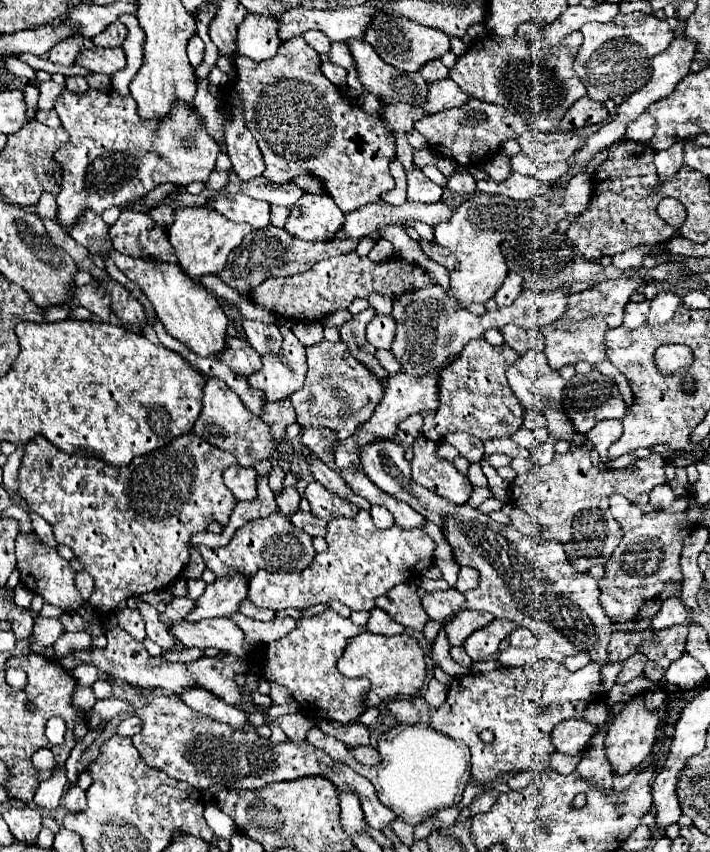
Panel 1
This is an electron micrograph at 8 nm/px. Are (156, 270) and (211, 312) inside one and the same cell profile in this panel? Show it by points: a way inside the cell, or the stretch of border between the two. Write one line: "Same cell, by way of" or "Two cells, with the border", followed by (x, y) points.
Same cell, by way of (165, 291), (192, 296), (209, 316)

